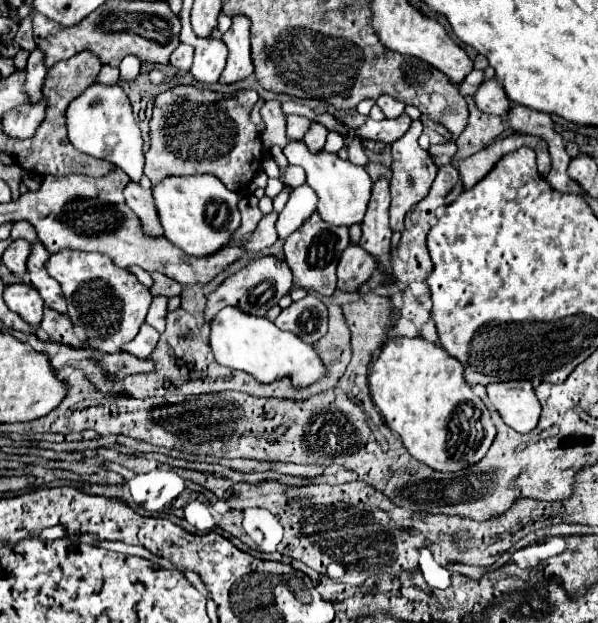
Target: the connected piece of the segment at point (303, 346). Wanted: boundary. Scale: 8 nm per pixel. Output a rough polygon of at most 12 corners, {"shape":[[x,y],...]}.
{"shape":[[233,307],[211,321],[217,363],[301,389],[327,373],[319,353],[267,317]]}

